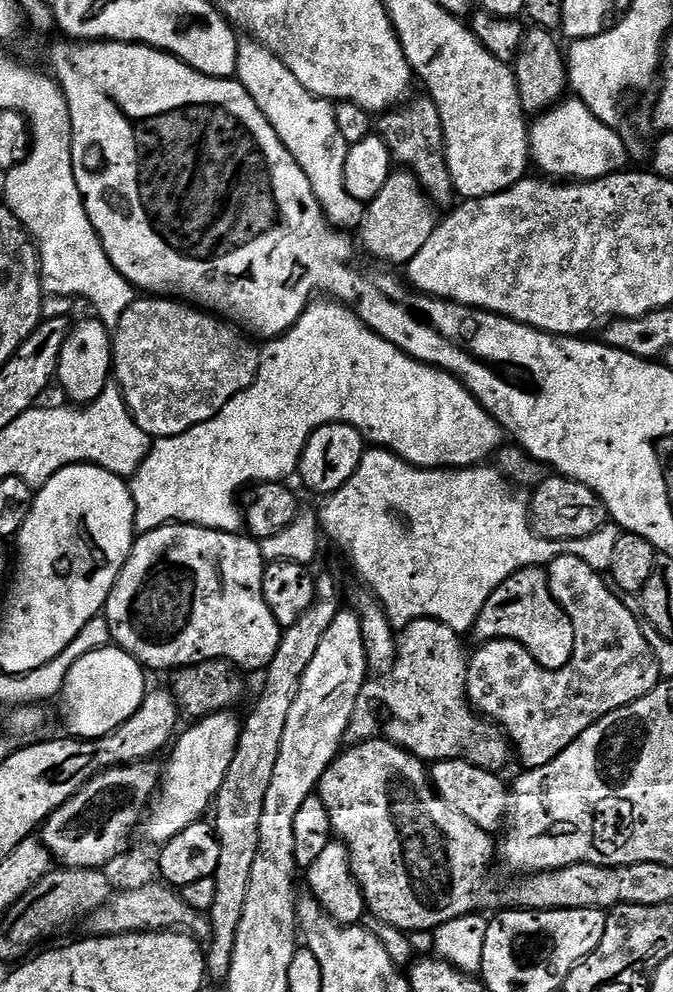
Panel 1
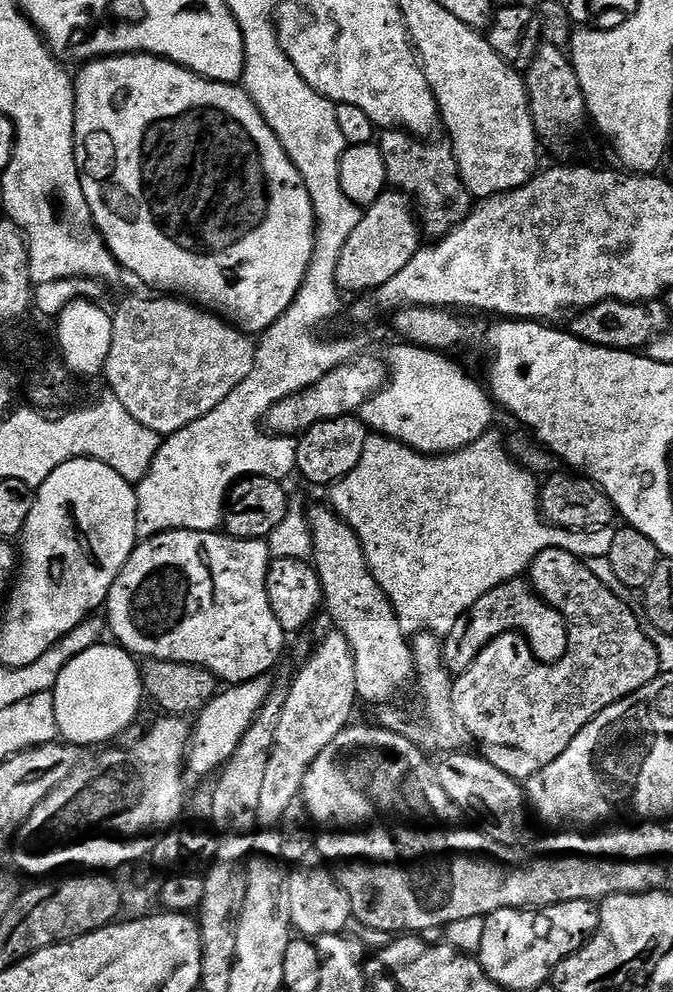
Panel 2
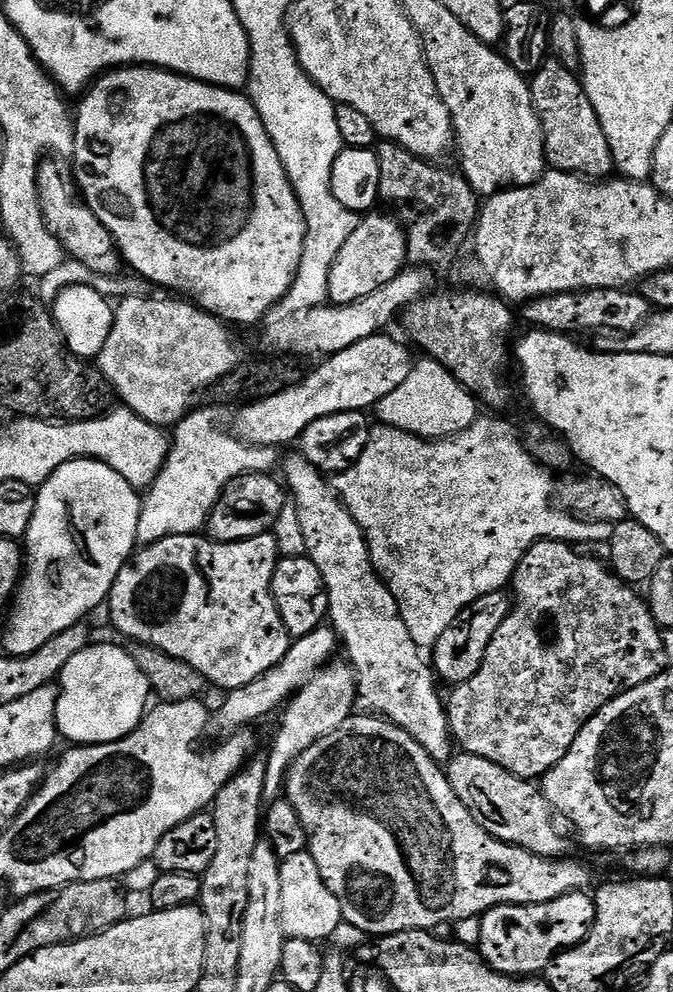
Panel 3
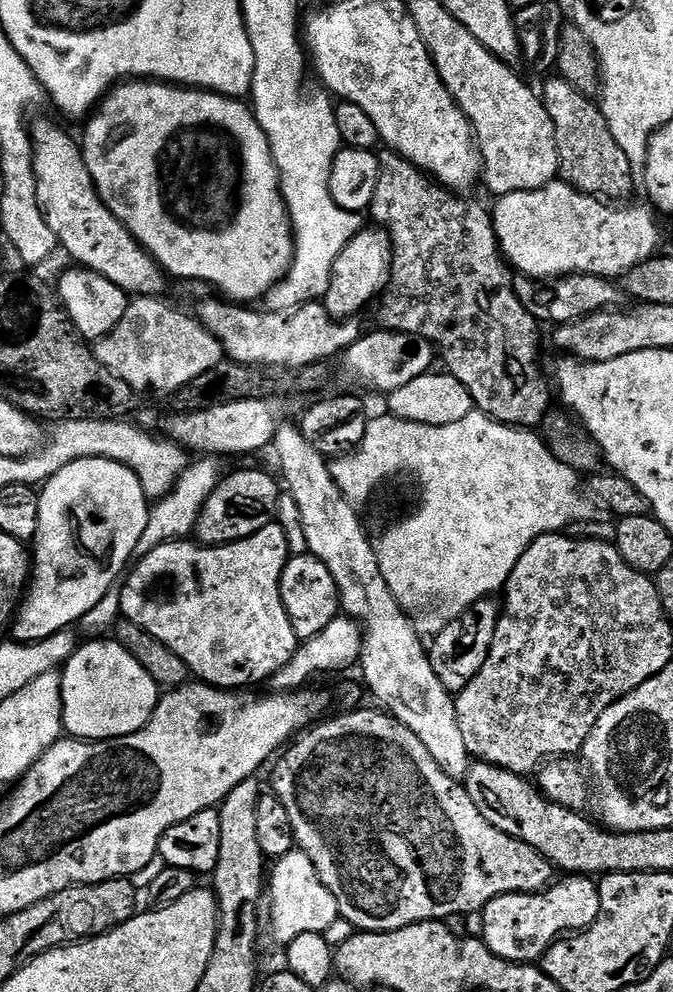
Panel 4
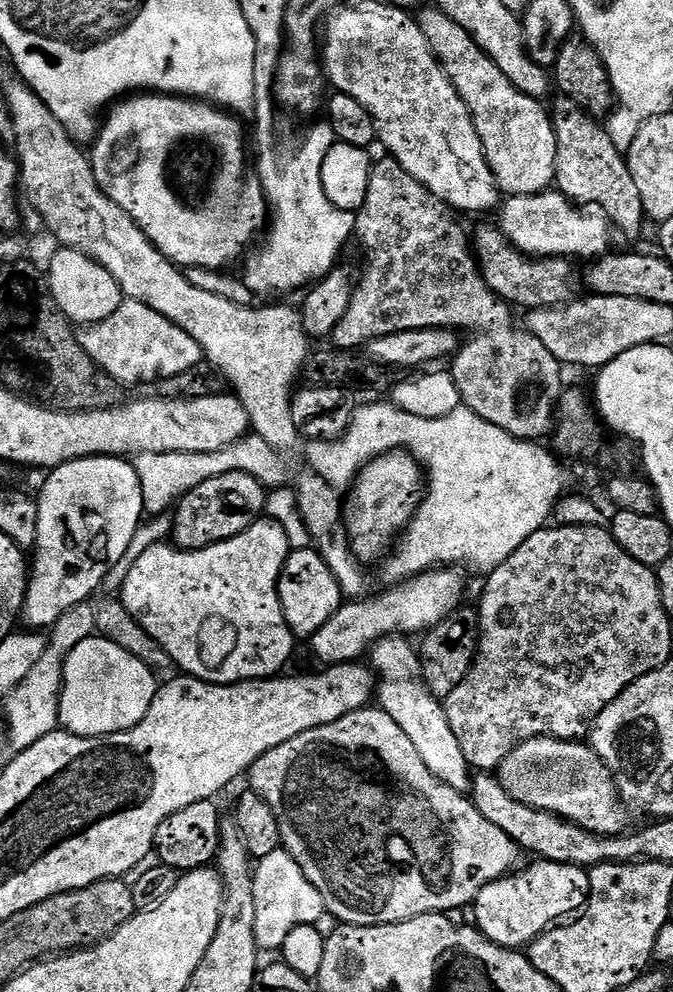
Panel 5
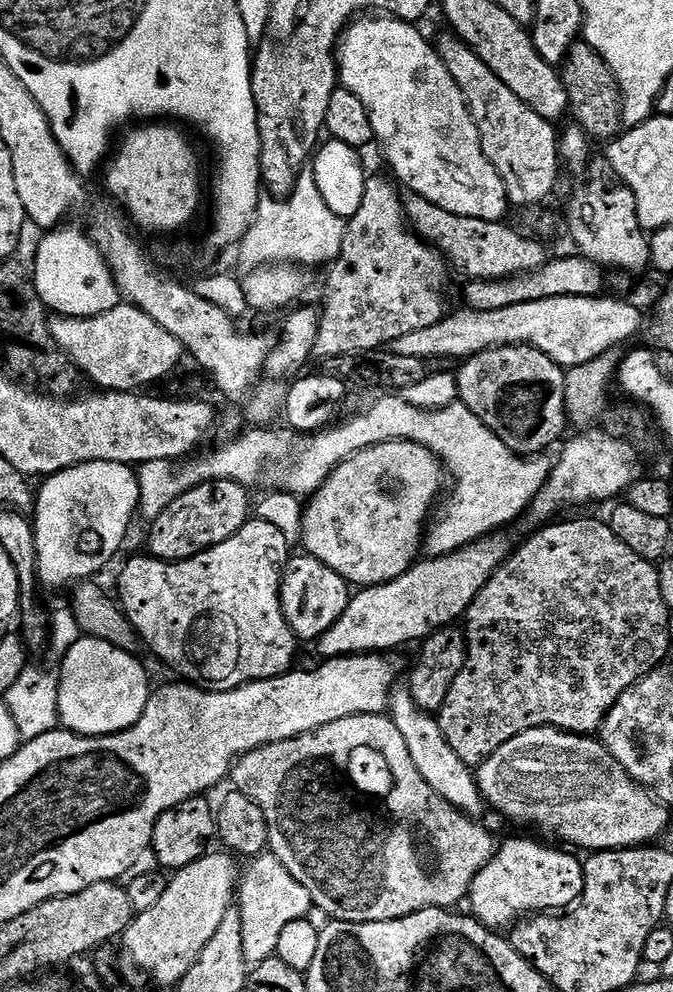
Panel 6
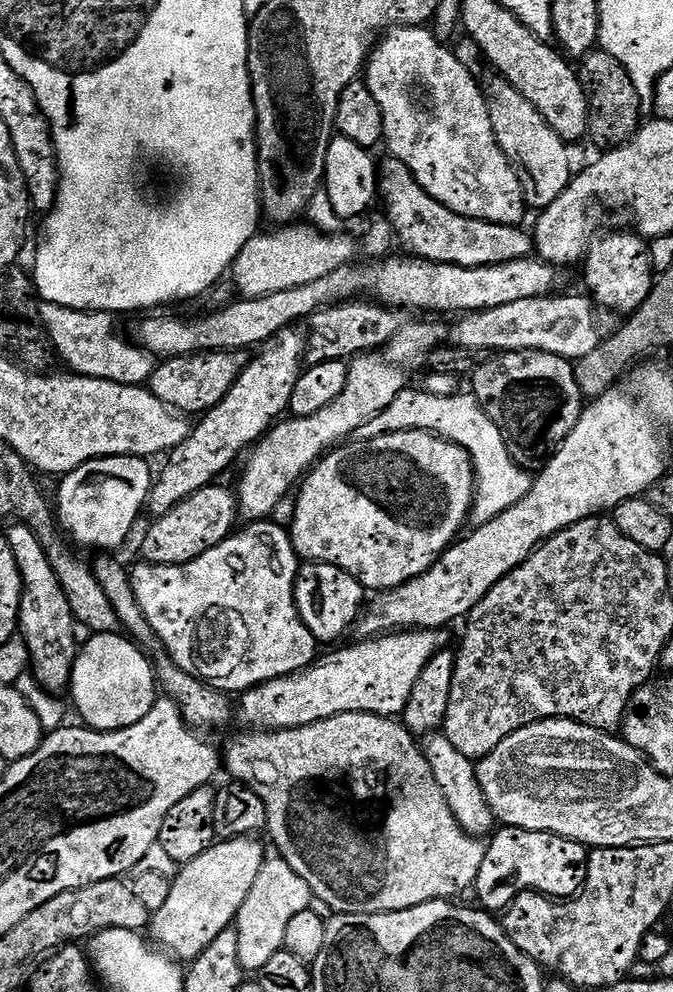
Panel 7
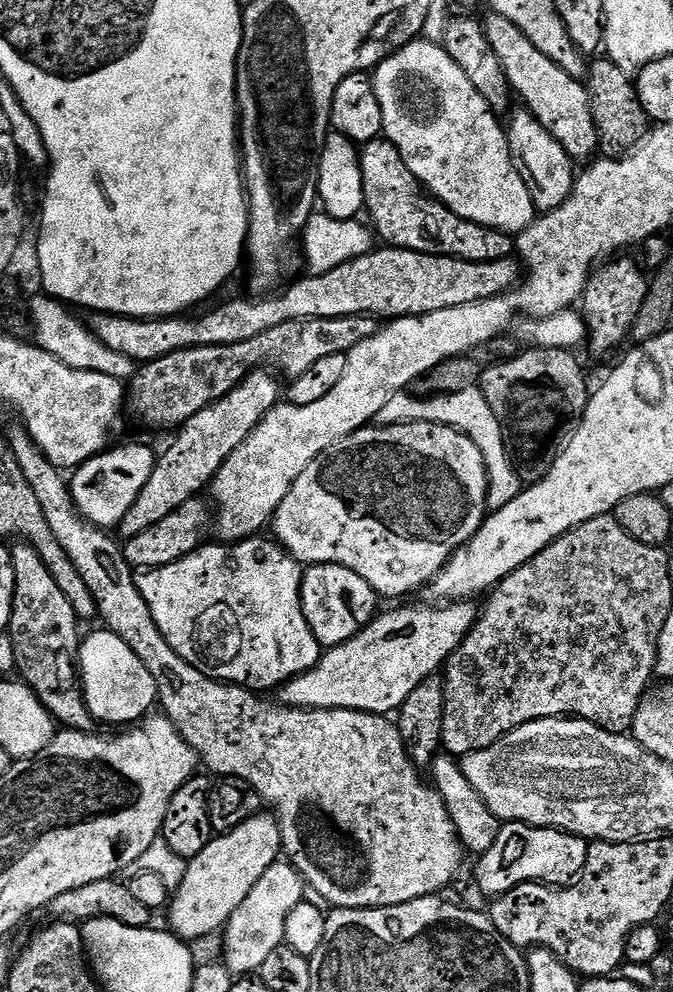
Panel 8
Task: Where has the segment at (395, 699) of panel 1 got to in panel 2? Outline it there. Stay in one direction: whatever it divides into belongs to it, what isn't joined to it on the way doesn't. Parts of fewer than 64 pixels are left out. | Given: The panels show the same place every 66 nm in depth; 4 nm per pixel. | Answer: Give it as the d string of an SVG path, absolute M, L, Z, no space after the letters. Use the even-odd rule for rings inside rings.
M422 632L411 641L412 657L416 663L415 679L420 680L420 696L424 699L424 717L421 720L407 720L400 712L395 712L392 706L385 707L378 720L379 727L389 728L392 732L400 732L407 740L413 740L425 753L458 752L469 743L467 730L458 722L454 702L452 701L453 673L444 665L444 646L441 637L433 632Z

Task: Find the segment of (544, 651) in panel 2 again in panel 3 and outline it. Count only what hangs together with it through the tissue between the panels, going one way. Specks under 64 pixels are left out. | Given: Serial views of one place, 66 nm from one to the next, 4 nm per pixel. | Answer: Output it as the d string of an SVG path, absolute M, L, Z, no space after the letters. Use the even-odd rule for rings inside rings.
M503 591L491 592L475 600L448 627L446 634L442 634L442 638L438 638L438 642L432 645L430 649L430 664L434 669L435 675L443 683L445 680L448 686L461 684L471 678L478 670L492 636L504 620L505 613L509 611L510 600L507 595L505 595L506 597L504 595Z

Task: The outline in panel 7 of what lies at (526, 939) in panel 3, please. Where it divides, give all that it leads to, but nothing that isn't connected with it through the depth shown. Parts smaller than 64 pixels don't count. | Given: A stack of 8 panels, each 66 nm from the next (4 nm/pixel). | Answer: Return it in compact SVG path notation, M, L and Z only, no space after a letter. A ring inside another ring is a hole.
M501 827L491 837L490 843L474 885L474 893L480 899L479 907L489 913L499 913L523 892L539 894L544 898L572 898L584 887L589 849L583 844L549 832L527 832L521 828L506 827Z

